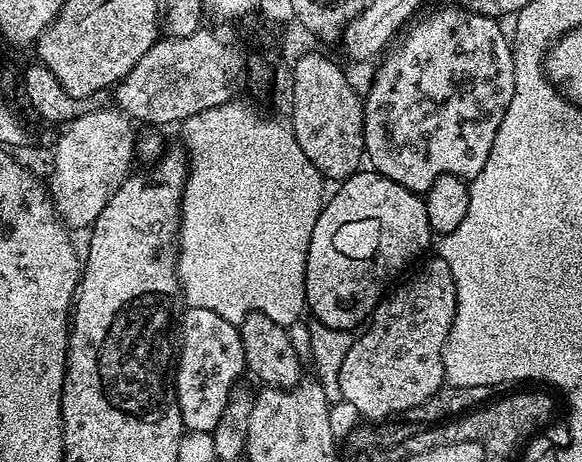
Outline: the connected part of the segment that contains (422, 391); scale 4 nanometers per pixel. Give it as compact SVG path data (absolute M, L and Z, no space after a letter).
M432 256L409 282L394 290L376 303L366 325L353 337L338 372L341 399L348 401L364 420L392 420L397 417L395 414L407 415L410 408L430 400L445 385L444 345L456 311L456 289L446 260Z

